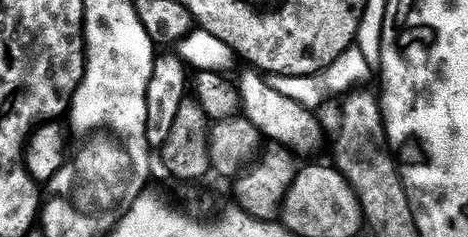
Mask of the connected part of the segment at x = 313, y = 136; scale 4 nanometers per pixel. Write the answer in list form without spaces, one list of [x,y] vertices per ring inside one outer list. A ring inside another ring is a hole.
[[[248,69],[248,72],[238,80],[240,90],[240,106],[243,118],[250,120],[261,133],[265,140],[281,147],[288,148],[297,156],[312,155],[320,147],[324,135],[320,132],[320,123],[313,112],[308,111],[296,101],[276,93],[267,85],[266,78],[261,72],[255,69]]]

